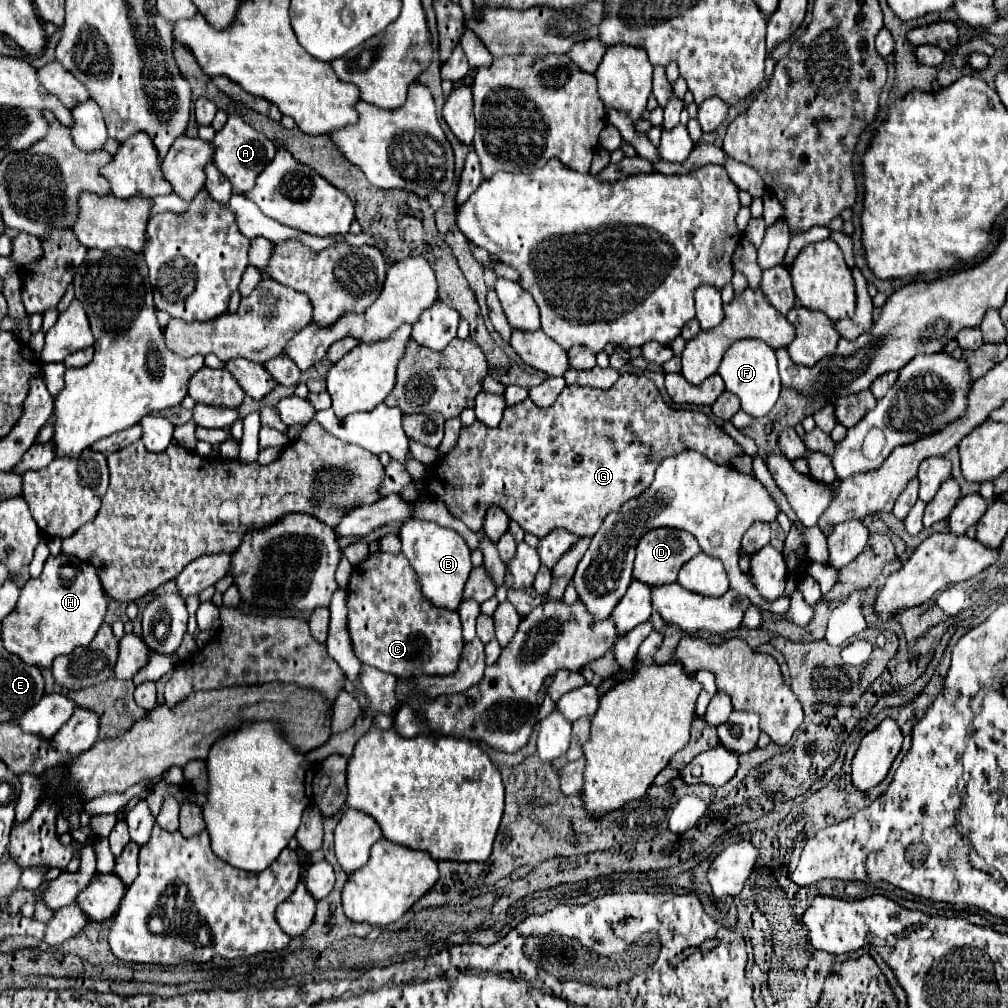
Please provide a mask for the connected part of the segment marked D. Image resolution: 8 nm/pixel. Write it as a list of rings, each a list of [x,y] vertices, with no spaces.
[[[655,529],[655,531],[649,531],[647,535],[641,537],[641,541],[637,545],[633,577],[637,581],[647,583],[647,585],[673,583],[673,581],[677,581],[679,569],[689,559],[693,559],[693,555],[697,555],[697,553],[701,553],[699,543],[691,535],[687,535],[685,531],[677,531],[677,529]]]

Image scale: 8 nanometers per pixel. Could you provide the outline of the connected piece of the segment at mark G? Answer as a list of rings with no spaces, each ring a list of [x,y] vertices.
[[[623,373],[617,383],[605,391],[579,385],[565,387],[557,401],[547,409],[541,409],[531,399],[525,399],[507,407],[499,427],[495,429],[475,421],[461,429],[455,449],[425,473],[425,483],[433,495],[445,501],[449,513],[459,517],[475,533],[483,525],[485,511],[491,505],[499,505],[525,531],[537,537],[545,537],[549,531],[559,527],[577,537],[593,537],[605,521],[605,515],[617,511],[617,507],[635,499],[649,487],[661,459],[679,455],[687,449],[699,451],[715,463],[727,463],[727,467],[733,467],[733,457],[745,455],[741,445],[737,445],[707,415],[699,411],[671,409],[647,377]]]

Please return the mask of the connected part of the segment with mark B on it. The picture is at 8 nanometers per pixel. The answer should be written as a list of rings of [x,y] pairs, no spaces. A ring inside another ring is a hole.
[[[419,519],[403,523],[399,539],[401,539],[401,553],[413,567],[423,597],[429,599],[435,607],[457,609],[463,599],[461,597],[463,585],[471,571],[471,549],[467,547],[467,543],[453,529]]]

